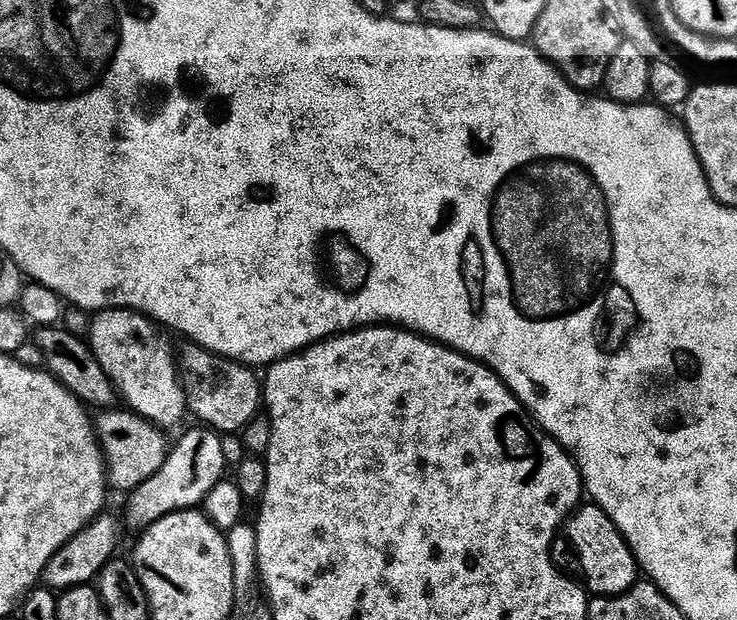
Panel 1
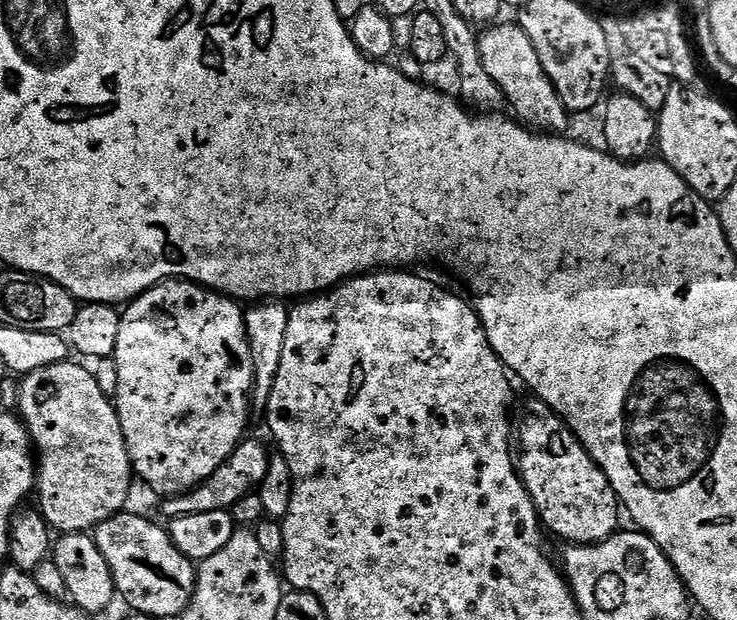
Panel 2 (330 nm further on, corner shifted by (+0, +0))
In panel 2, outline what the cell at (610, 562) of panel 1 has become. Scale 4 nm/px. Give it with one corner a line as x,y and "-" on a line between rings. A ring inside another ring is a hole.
529,399
524,425
518,428
518,471
549,533
568,540
569,545
597,544
621,527
622,505
602,470
590,458
582,442
541,400

